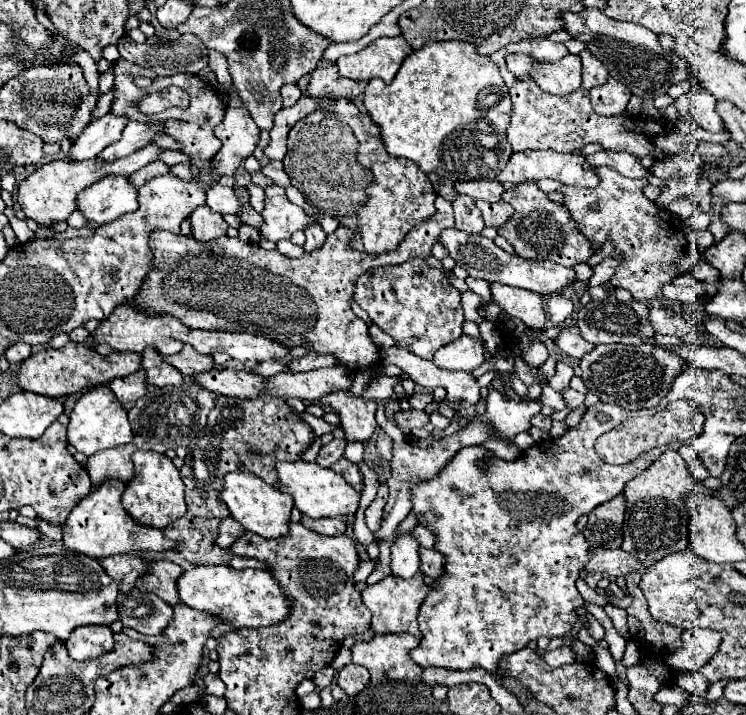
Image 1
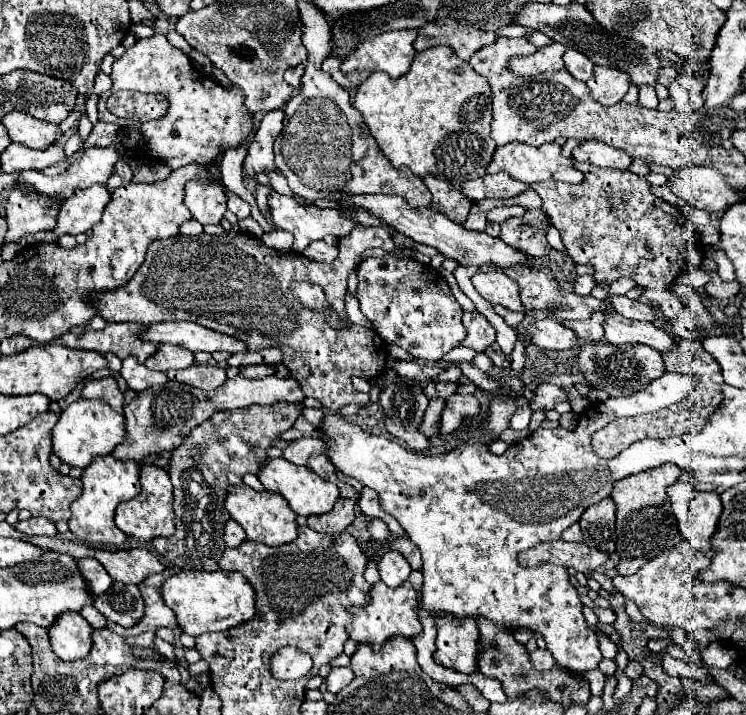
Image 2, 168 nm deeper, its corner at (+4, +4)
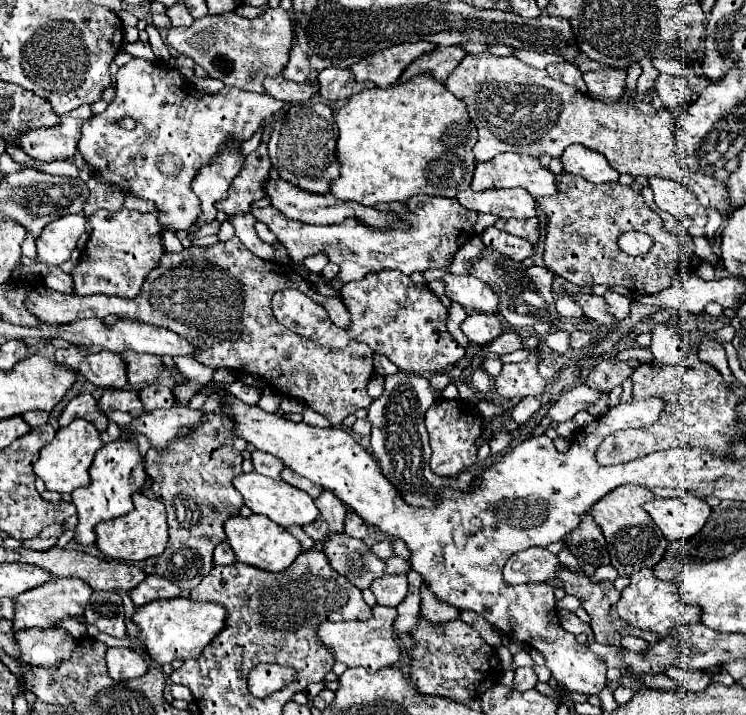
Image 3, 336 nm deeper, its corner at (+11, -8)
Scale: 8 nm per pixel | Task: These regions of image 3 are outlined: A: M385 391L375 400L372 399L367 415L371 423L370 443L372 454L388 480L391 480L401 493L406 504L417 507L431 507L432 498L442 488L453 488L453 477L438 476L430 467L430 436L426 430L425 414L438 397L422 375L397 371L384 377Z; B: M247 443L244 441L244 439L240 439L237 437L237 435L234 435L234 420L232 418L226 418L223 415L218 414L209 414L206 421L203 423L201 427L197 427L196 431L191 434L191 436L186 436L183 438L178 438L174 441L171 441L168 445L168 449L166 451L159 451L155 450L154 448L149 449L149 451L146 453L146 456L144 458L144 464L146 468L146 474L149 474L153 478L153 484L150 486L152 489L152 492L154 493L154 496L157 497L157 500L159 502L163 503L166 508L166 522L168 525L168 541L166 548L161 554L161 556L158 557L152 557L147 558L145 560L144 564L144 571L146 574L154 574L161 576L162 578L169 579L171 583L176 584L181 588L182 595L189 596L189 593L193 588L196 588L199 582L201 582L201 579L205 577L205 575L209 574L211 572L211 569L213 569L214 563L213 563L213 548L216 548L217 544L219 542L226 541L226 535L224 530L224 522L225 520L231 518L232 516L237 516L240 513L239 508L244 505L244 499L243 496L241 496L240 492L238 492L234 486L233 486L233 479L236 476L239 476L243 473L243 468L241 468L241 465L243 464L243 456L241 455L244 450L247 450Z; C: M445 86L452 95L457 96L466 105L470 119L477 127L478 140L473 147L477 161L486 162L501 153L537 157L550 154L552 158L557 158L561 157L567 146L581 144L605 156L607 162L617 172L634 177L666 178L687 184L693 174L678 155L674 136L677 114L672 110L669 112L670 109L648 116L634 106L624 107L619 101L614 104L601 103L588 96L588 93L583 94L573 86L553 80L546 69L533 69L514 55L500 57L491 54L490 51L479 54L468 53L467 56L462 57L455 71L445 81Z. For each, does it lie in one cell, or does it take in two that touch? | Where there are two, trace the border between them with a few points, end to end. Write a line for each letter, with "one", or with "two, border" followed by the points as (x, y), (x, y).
A: one
B: one
C: one

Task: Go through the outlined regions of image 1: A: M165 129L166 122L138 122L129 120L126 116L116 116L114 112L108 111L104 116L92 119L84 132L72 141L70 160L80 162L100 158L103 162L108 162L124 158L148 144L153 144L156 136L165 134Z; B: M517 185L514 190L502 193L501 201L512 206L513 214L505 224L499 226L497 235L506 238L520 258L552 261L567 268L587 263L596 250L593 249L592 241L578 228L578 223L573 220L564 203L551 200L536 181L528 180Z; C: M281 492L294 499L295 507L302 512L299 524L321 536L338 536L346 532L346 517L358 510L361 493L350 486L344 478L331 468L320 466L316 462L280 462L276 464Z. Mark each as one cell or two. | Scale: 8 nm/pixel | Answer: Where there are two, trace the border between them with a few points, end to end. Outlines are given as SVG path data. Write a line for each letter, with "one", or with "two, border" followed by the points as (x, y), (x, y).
A: two, border (129, 120), (121, 130), (120, 137), (114, 143), (110, 143), (97, 157)
B: one
C: two, border (303, 516), (308, 515), (314, 518), (343, 516), (345, 518)

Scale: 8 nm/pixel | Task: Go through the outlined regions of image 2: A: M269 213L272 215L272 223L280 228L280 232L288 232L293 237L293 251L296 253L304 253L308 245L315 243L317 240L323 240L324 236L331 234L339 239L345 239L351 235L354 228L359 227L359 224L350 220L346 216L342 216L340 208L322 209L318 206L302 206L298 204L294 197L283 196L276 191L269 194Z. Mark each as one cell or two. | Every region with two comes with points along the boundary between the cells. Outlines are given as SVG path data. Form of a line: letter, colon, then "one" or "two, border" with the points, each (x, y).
A: one

